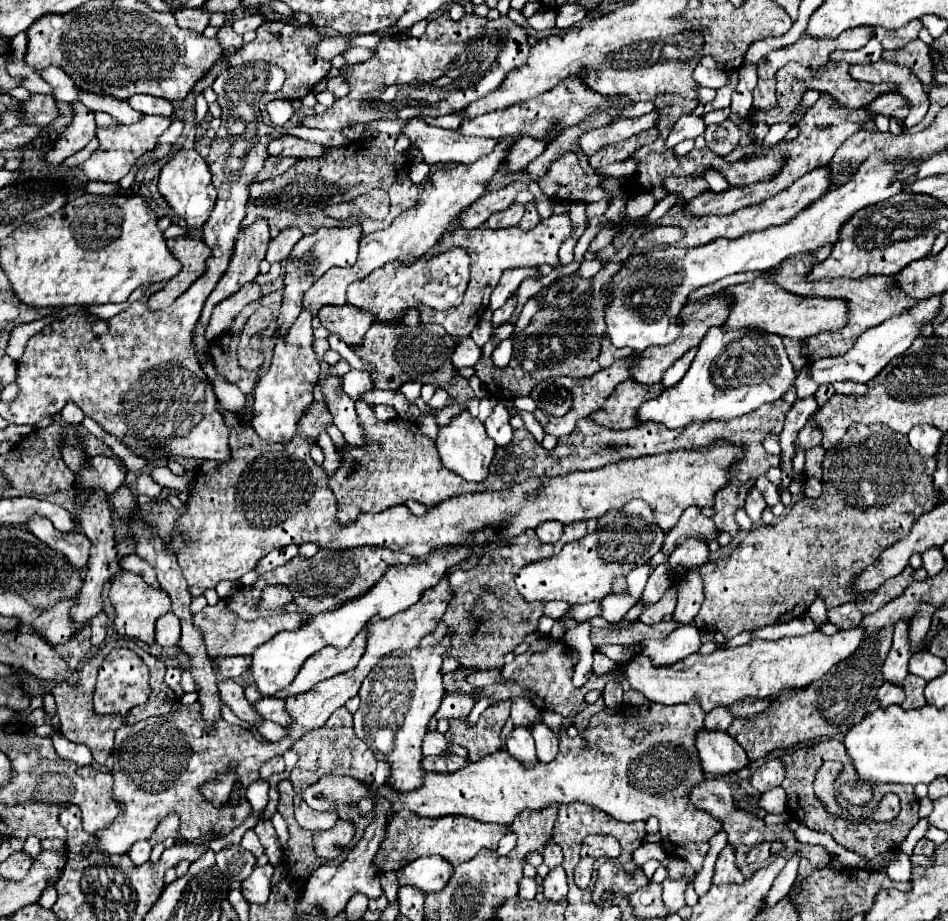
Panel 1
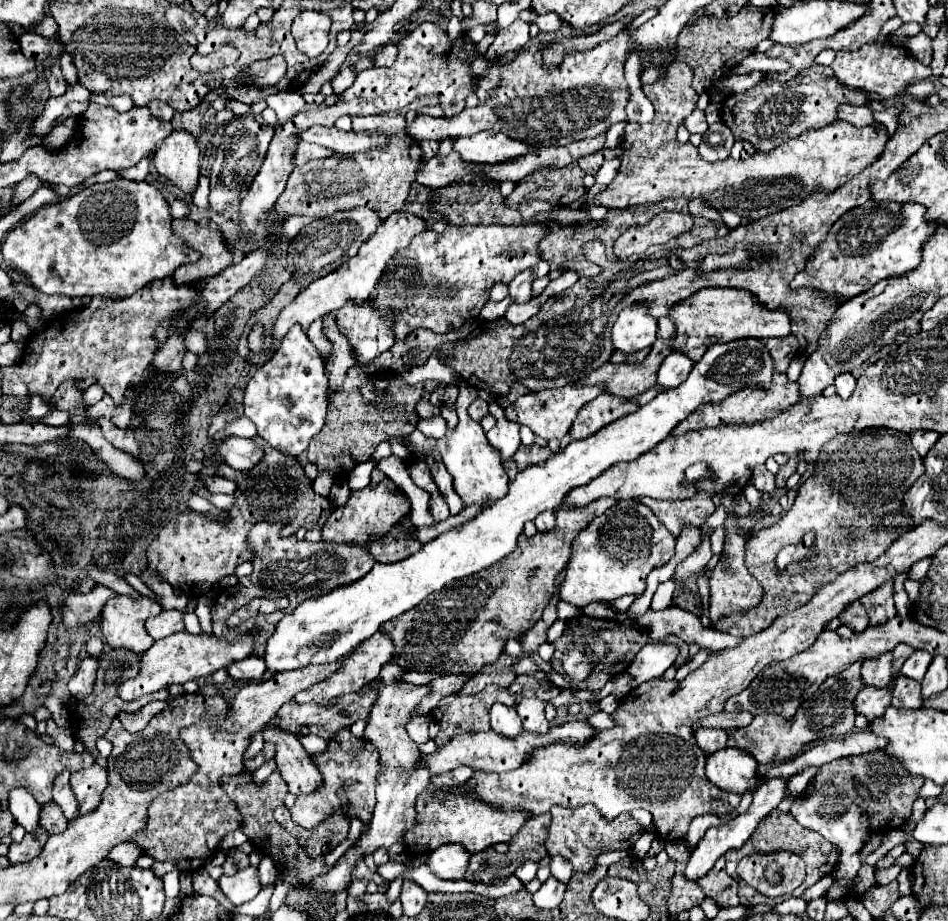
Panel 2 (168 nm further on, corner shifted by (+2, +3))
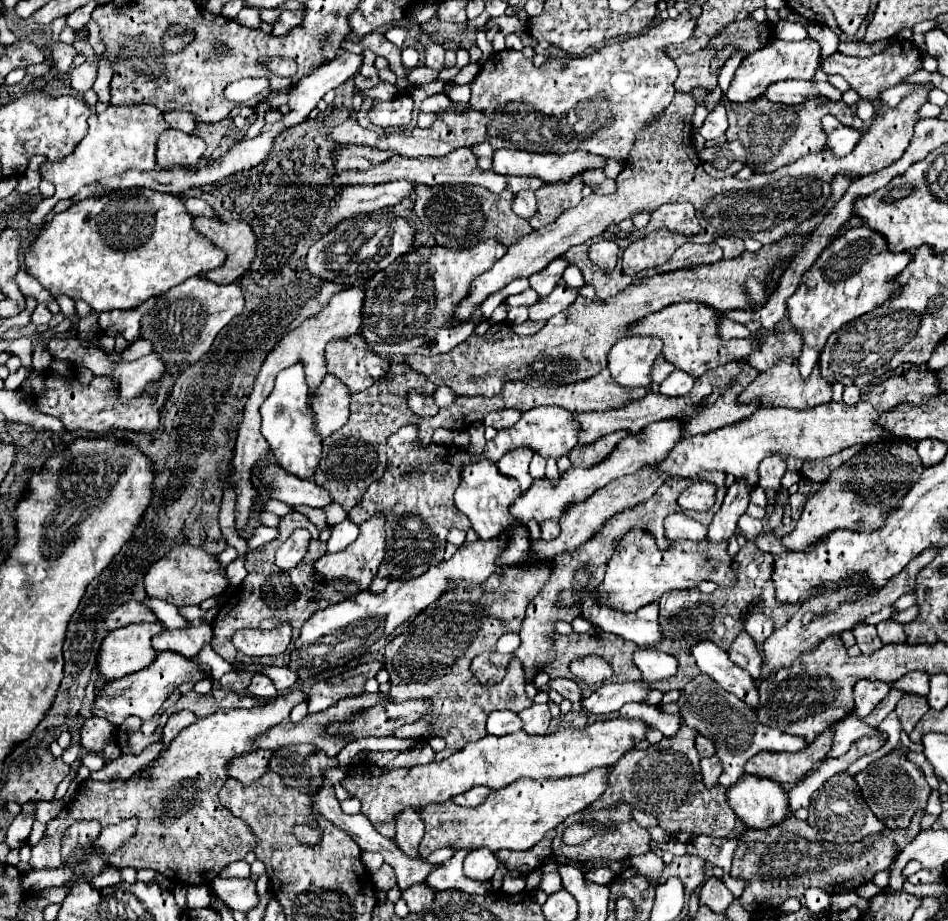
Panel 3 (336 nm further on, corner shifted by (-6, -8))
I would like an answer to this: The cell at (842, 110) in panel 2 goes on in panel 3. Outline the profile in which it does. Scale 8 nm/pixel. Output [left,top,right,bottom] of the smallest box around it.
[822,116,862,156]

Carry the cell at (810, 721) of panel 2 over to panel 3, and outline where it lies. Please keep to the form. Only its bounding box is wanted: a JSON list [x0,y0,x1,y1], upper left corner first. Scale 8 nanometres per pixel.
[746,724,836,784]

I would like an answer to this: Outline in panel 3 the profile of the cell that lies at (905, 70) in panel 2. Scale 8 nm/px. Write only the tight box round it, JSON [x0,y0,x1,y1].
[820,40,922,102]

